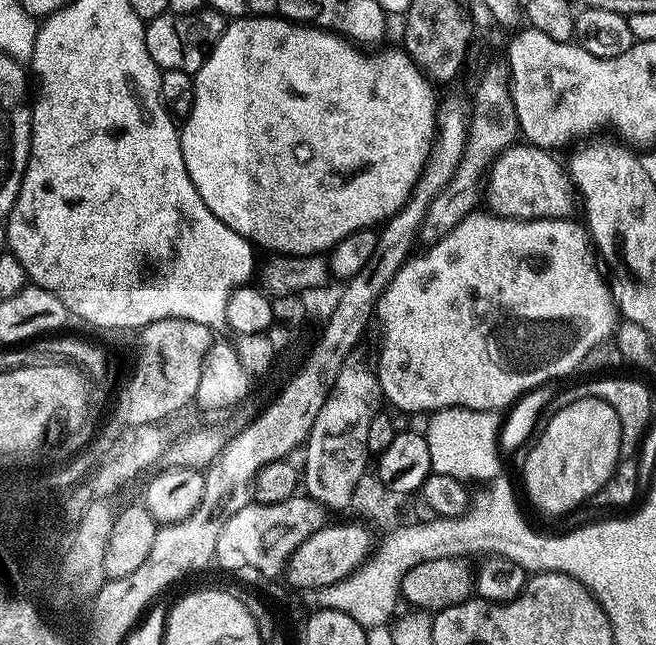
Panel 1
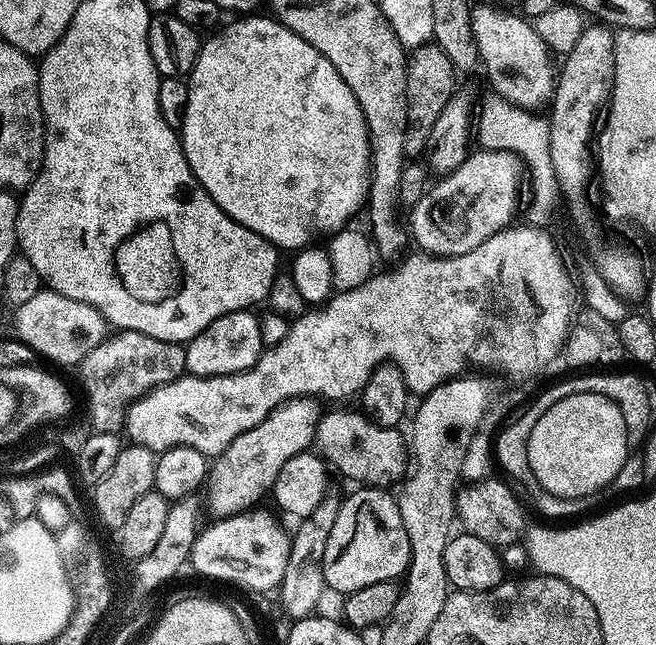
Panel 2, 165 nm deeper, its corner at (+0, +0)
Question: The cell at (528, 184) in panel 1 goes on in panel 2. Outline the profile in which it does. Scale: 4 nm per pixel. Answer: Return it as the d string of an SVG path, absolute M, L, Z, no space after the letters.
M469 151L462 166L433 183L423 198L411 205L410 236L421 253L444 257L467 254L515 221L520 187L526 184L525 162L512 152L477 151Z

